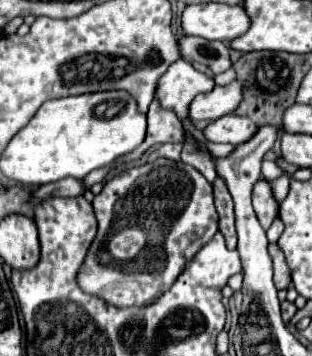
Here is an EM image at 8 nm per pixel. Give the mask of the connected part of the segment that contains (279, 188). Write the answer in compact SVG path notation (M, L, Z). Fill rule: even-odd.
M282 171L282 175L272 183L272 187L274 187L274 195L276 195L278 201L282 201L282 199L286 197L288 183L290 183L290 173L288 173L288 171Z

